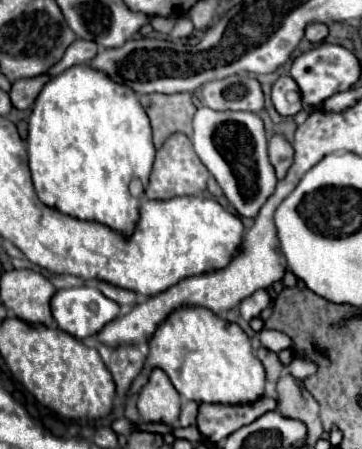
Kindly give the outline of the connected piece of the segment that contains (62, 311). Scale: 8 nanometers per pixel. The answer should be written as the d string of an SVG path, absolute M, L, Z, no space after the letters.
M90 285L60 289L50 305L58 327L76 339L96 335L120 313L120 307L112 299L104 297L100 289Z

